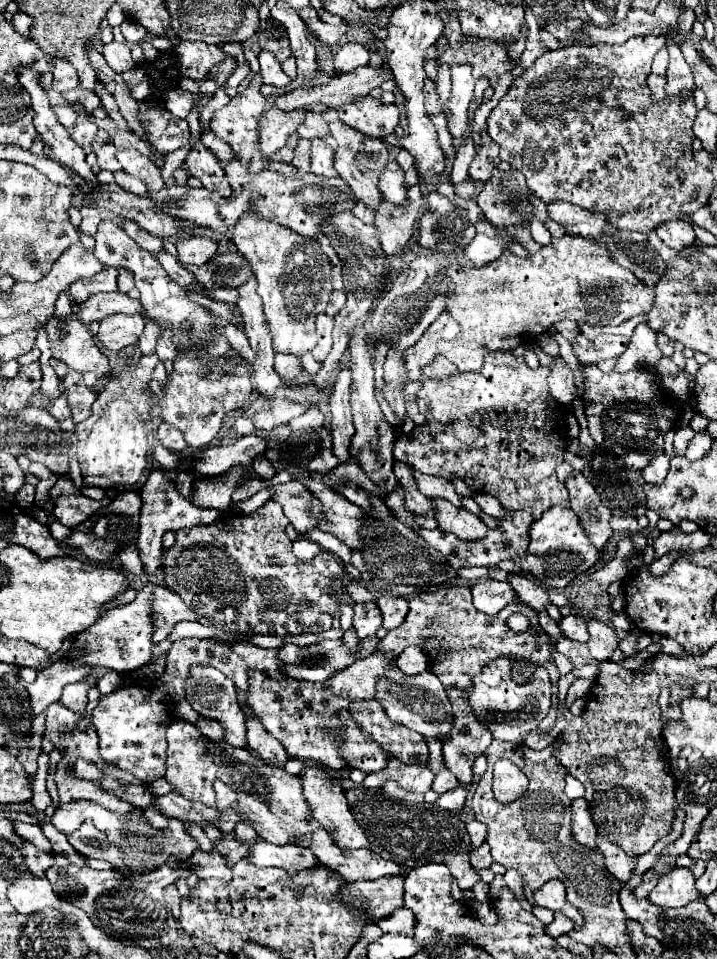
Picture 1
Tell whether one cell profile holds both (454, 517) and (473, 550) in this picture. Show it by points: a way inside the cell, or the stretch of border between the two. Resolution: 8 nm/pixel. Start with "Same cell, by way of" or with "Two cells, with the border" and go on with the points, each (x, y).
Two cells, with the border (438, 528), (441, 531), (455, 534), (459, 539), (465, 541), (482, 539), (486, 535), (487, 529)

